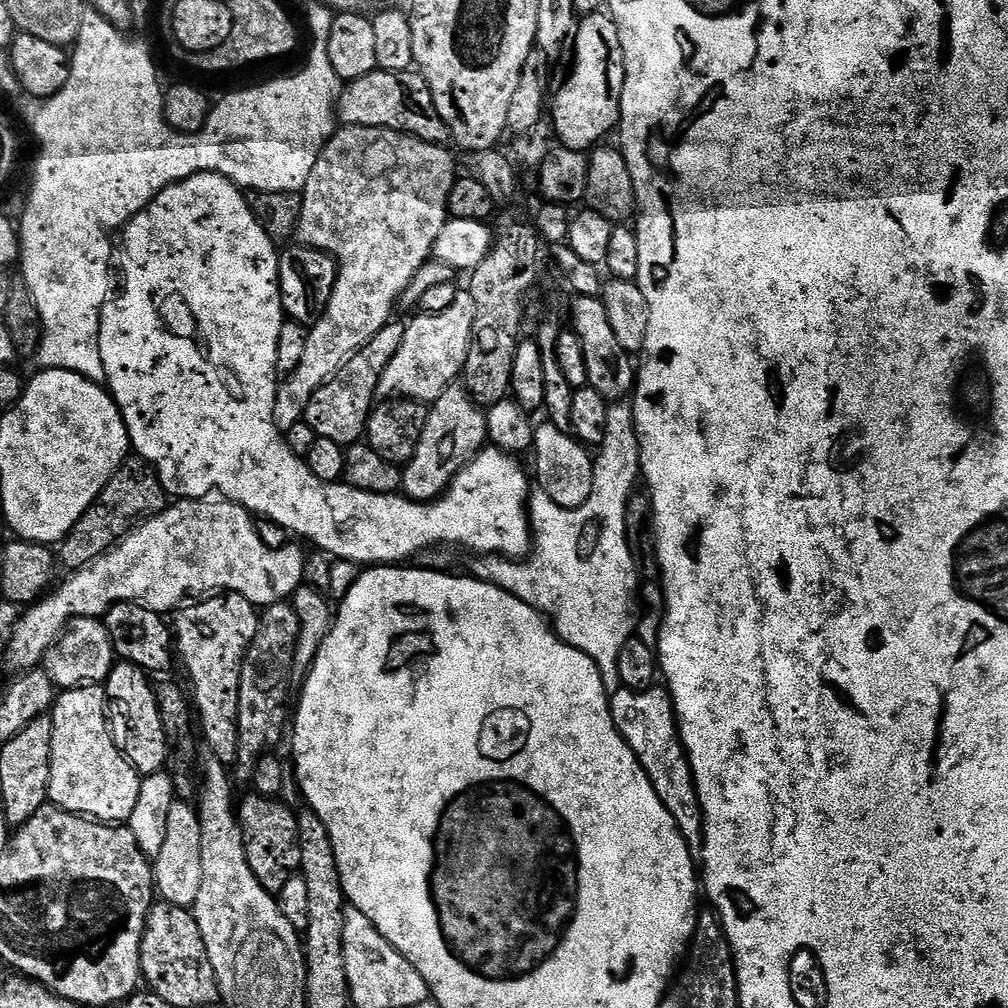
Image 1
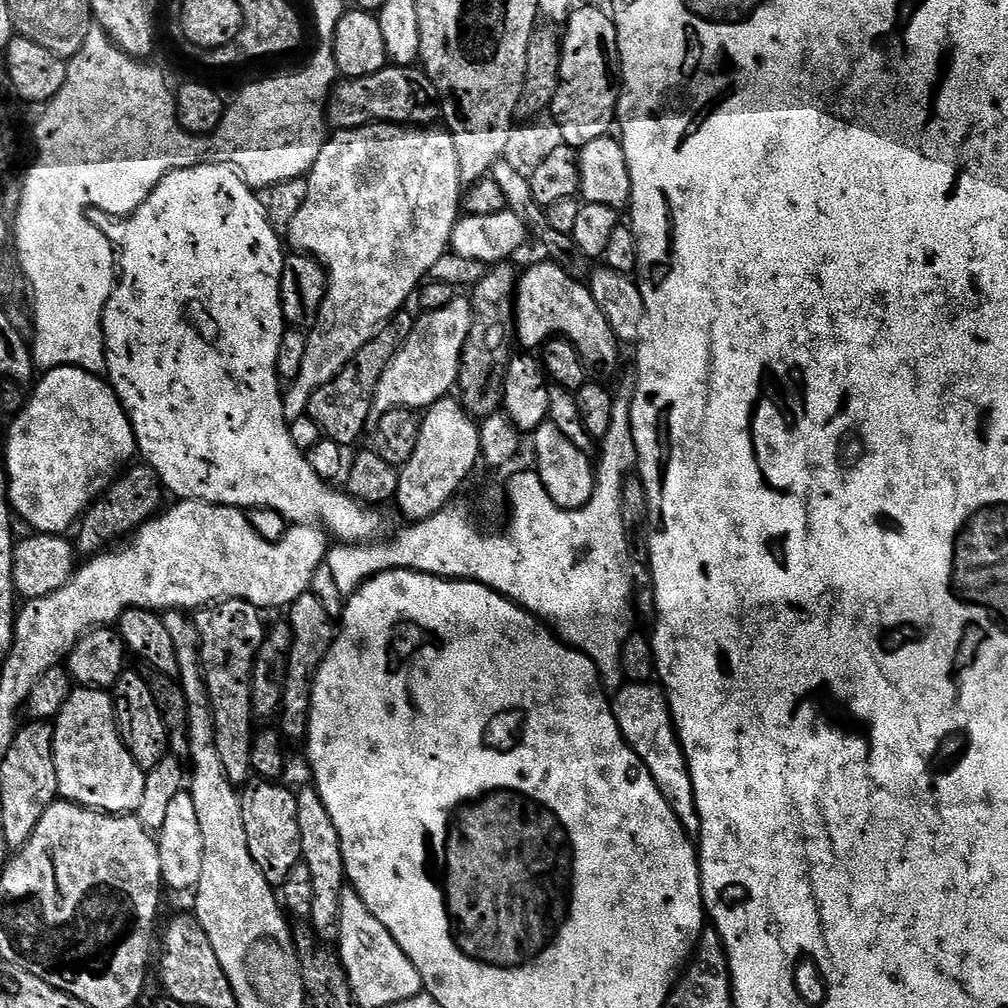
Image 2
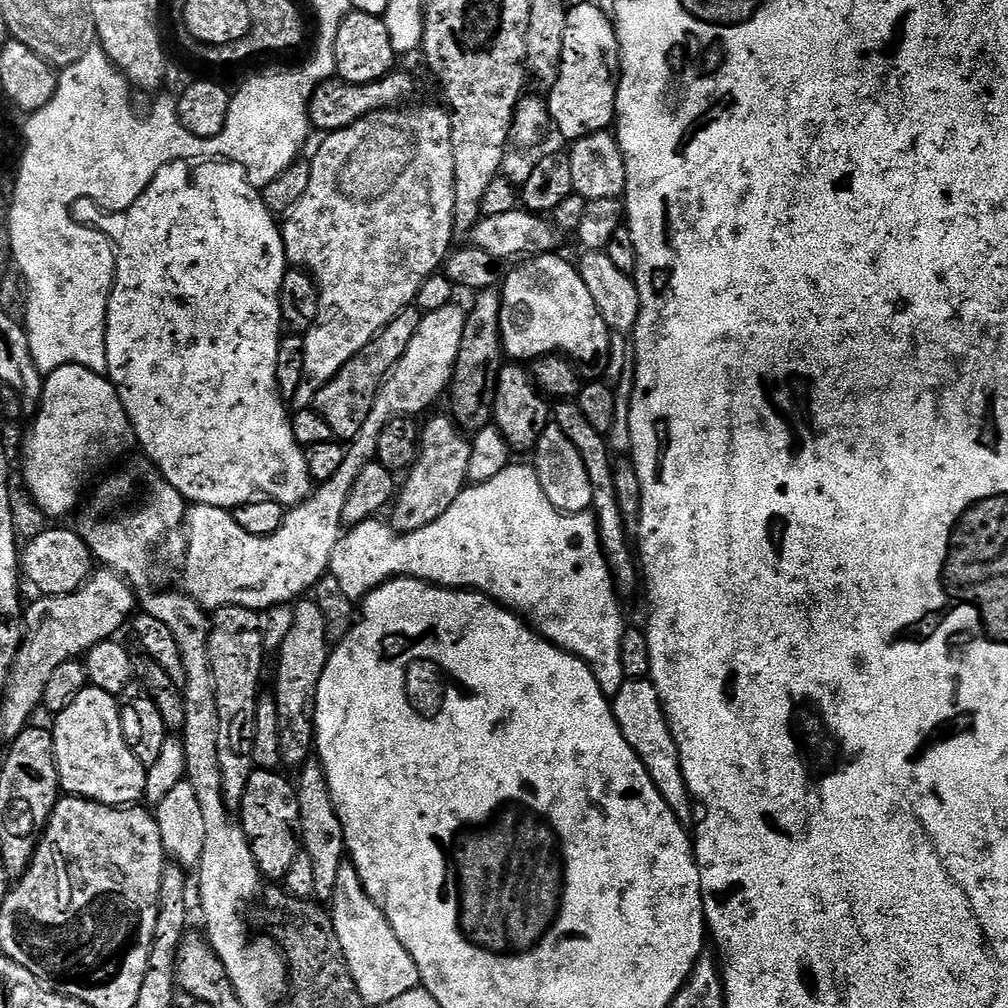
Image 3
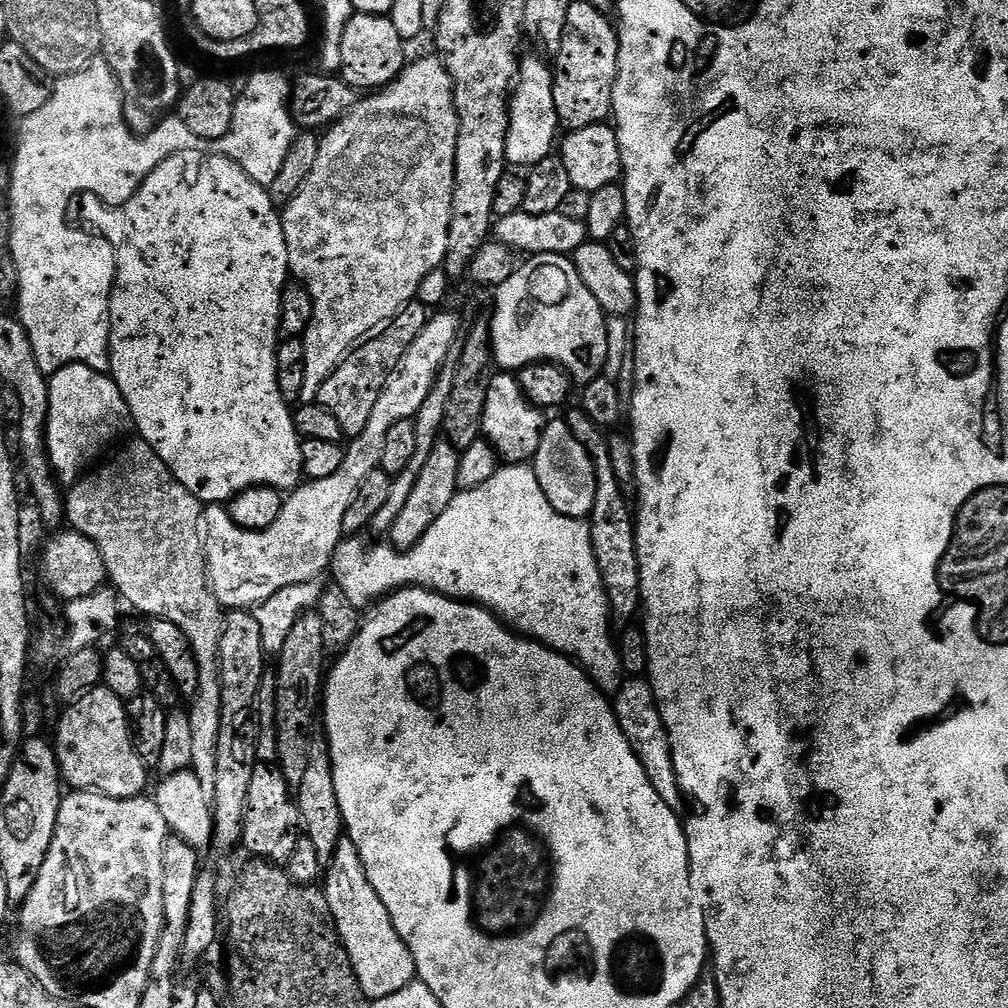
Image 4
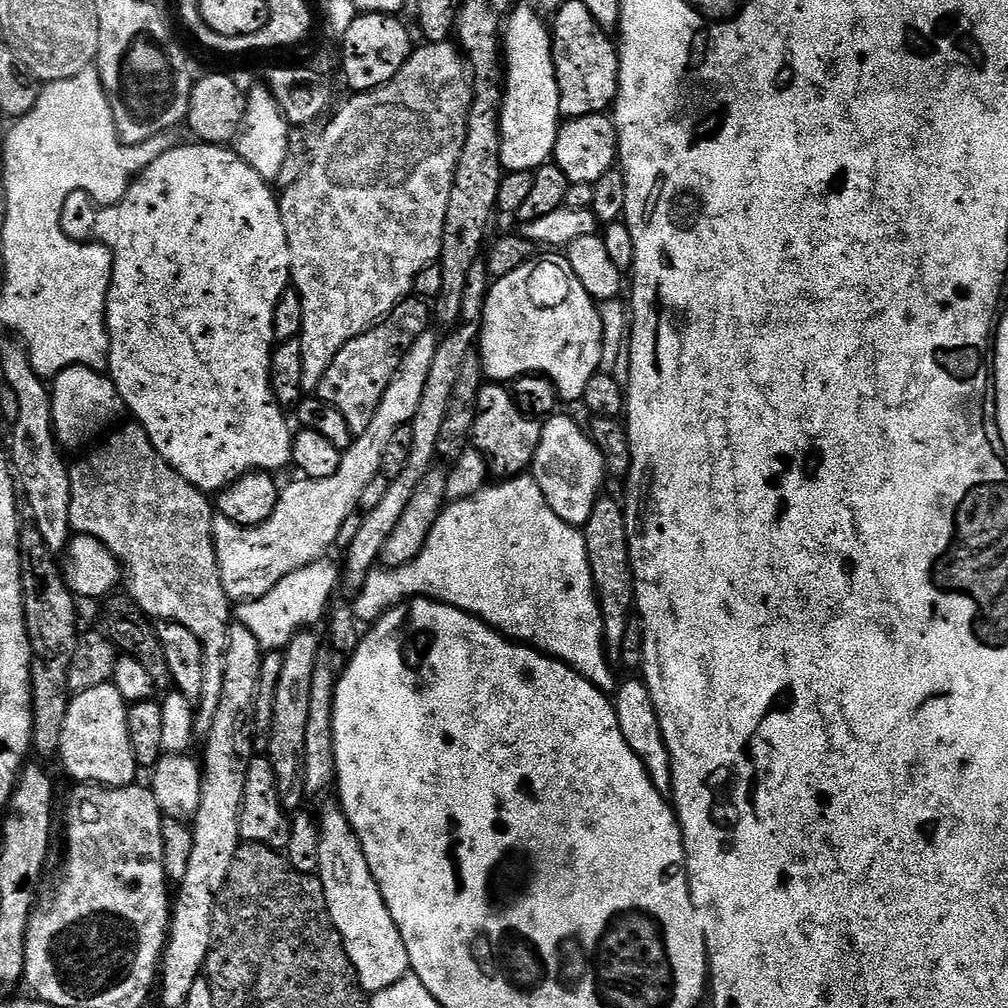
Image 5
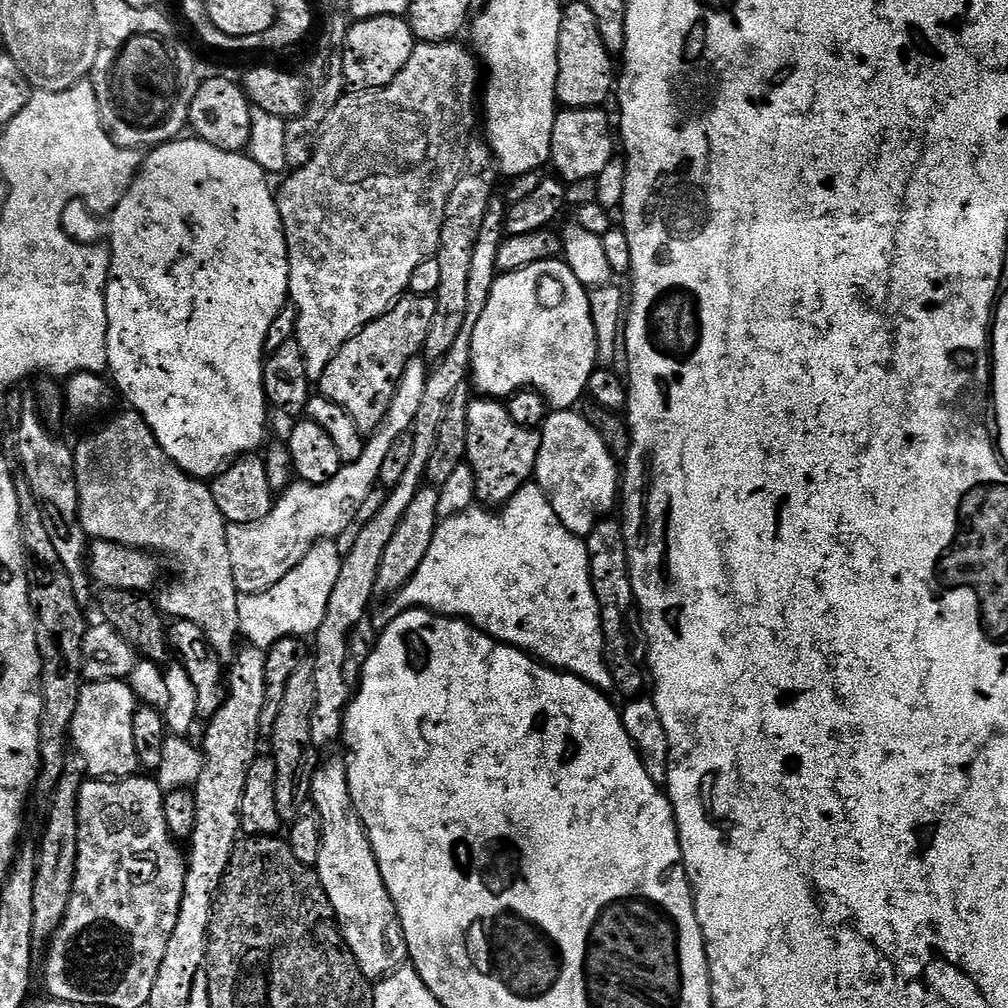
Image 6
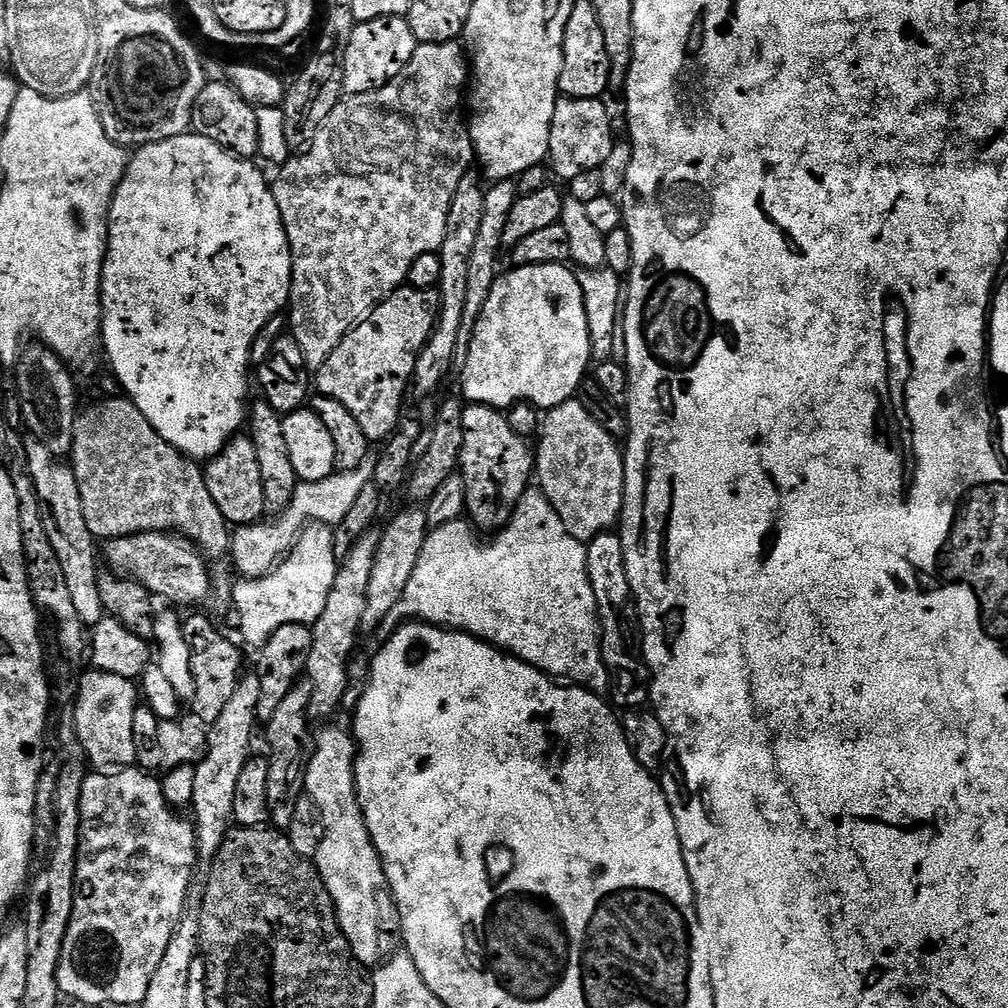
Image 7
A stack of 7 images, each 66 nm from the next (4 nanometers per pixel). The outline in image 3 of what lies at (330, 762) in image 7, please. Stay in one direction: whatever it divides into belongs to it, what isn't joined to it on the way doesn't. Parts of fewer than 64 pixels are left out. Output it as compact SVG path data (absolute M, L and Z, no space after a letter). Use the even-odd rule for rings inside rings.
M351 862L344 863L338 870L338 882L334 882L330 901L330 915L338 942L342 942L342 954L346 954L354 986L358 986L358 994L362 994L365 1005L383 1006L417 988L420 975L414 958L410 958L406 946L398 942L398 934L394 934L386 914L373 902L370 894L366 894L362 878L358 878L358 870Z

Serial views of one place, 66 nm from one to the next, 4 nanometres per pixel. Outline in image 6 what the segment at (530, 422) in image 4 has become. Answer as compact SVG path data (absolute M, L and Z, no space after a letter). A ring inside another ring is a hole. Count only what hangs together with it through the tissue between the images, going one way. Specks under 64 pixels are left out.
M476 398L468 405L466 442L468 443L467 464L476 475L476 499L484 506L503 506L510 497L533 479L536 459L540 453L540 433L535 427L523 428L510 418L507 407L496 398Z

